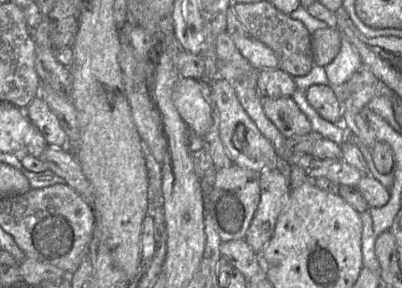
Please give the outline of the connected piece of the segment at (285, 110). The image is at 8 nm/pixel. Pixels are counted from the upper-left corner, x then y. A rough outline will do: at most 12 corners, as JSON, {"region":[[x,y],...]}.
{"region":[[264,97],[267,118],[285,138],[312,131],[291,97]]}

